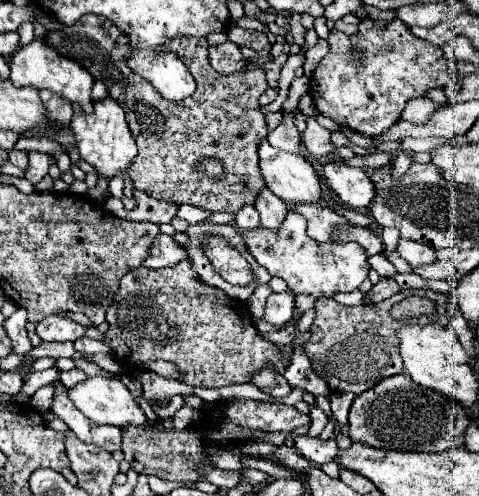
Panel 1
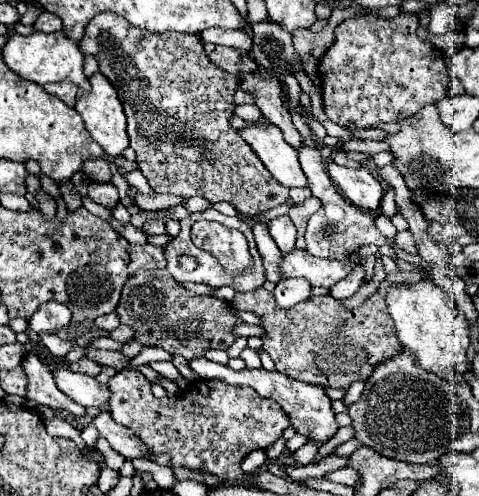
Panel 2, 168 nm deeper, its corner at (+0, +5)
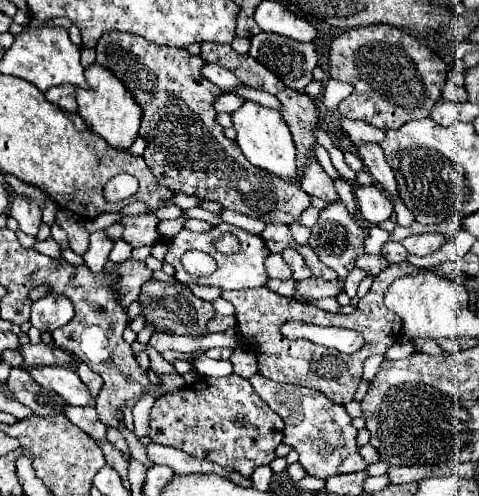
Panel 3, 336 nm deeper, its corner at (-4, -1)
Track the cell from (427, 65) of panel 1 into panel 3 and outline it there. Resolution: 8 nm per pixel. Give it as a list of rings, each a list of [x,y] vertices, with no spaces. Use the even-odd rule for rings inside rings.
[[[380,24],[352,28],[334,38],[328,50],[328,76],[354,86],[354,92],[338,106],[342,116],[388,130],[430,116],[432,106],[442,98],[448,68],[410,32]]]

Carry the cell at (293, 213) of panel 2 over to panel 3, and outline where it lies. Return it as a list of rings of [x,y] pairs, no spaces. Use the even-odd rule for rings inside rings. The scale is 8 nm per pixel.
[[[288,224],[288,228],[292,230],[292,236],[298,244],[308,244],[308,238],[310,238],[310,228],[302,226],[302,224]]]

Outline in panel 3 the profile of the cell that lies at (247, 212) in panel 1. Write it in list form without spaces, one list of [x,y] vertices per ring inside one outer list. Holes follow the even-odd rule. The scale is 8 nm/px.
[[[270,254],[266,258],[266,270],[268,270],[270,278],[278,278],[278,280],[288,280],[290,278],[288,264],[284,262],[284,258],[280,254]]]

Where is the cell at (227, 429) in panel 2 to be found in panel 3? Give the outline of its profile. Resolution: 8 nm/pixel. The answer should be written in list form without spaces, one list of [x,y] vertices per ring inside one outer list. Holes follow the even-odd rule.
[[[238,374],[222,378],[200,376],[184,390],[160,396],[152,408],[150,422],[150,438],[156,444],[180,448],[196,458],[208,458],[242,476],[250,476],[256,466],[274,460],[274,450],[284,436],[282,430],[282,418]]]

